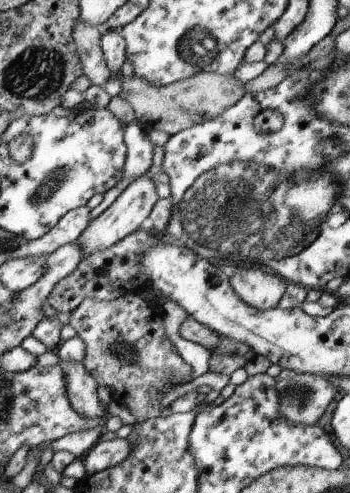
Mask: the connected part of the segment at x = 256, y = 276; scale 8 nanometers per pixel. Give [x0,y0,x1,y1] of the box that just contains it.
[229,266,288,310]

